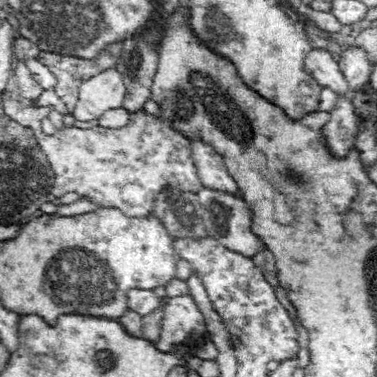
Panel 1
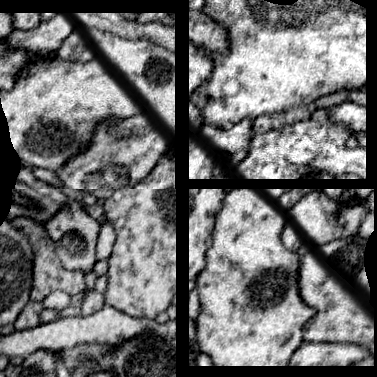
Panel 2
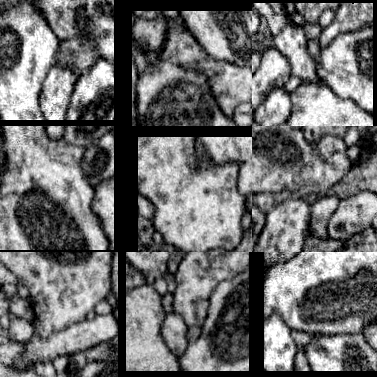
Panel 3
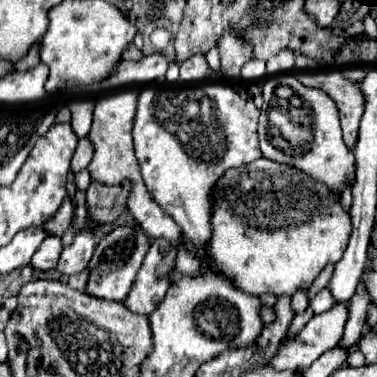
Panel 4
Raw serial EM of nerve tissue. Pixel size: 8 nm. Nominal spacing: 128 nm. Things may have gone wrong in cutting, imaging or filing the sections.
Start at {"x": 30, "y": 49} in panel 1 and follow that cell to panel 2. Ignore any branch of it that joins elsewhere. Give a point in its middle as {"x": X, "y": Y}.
{"x": 29, "y": 316}

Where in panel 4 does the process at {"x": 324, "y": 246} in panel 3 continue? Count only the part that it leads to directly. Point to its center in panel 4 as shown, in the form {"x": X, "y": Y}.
{"x": 58, "y": 226}

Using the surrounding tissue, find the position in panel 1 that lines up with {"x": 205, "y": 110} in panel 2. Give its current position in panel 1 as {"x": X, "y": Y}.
{"x": 281, "y": 219}

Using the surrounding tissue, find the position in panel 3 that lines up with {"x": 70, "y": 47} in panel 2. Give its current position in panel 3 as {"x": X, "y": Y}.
{"x": 271, "y": 110}

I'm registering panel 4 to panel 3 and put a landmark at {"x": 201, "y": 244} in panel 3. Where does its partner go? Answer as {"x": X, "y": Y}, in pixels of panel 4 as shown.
{"x": 93, "y": 15}

